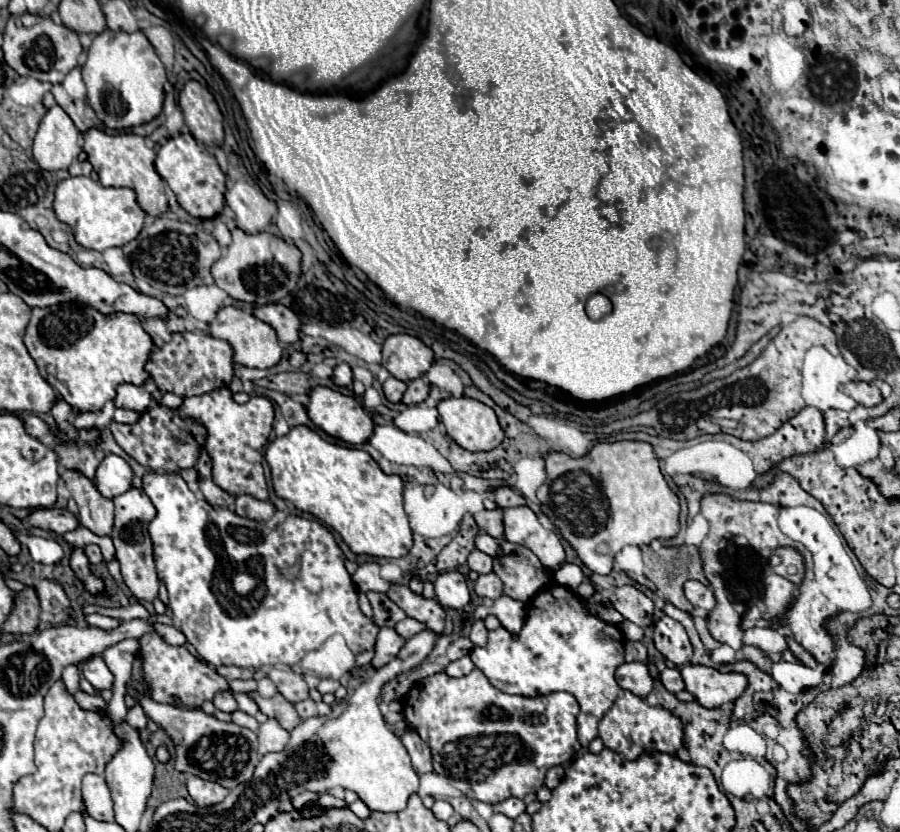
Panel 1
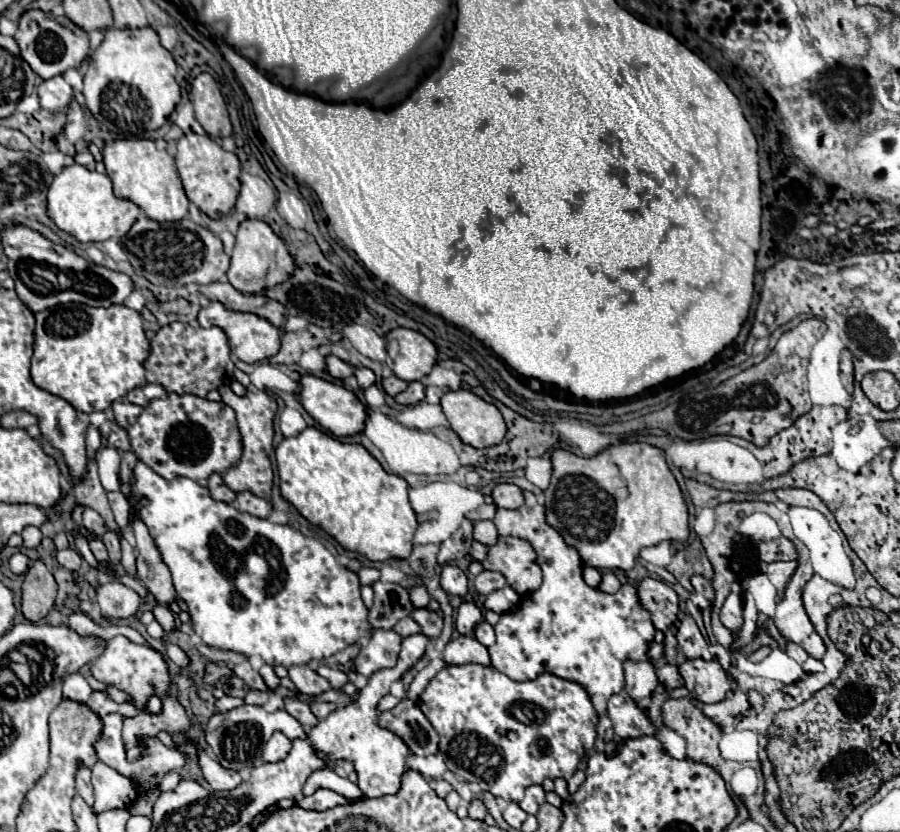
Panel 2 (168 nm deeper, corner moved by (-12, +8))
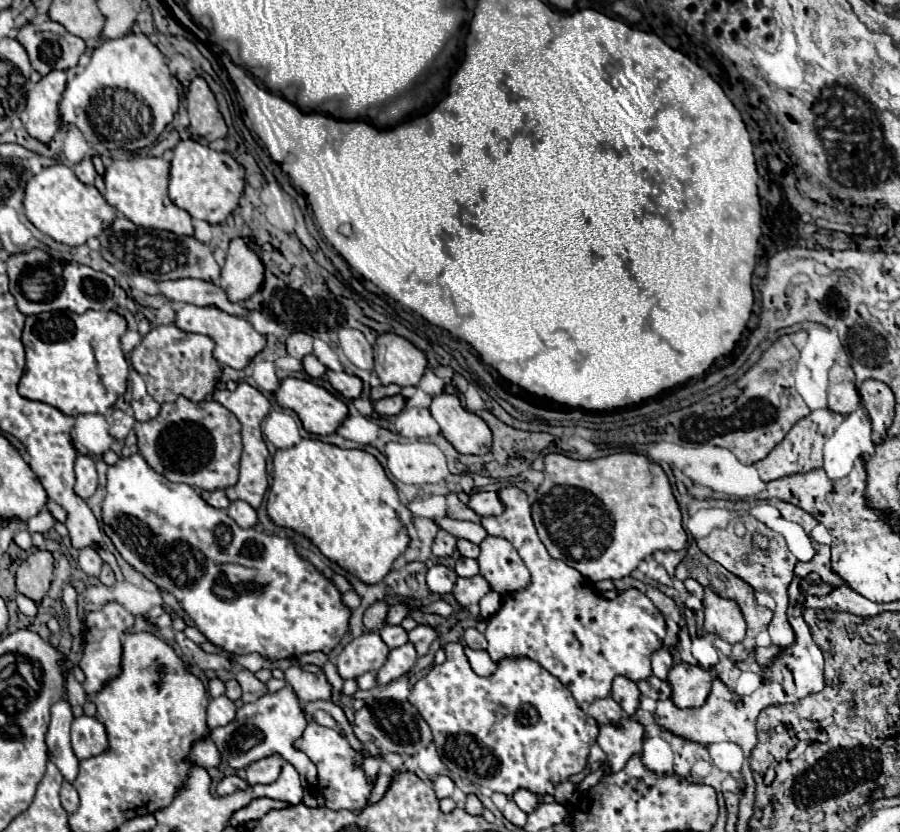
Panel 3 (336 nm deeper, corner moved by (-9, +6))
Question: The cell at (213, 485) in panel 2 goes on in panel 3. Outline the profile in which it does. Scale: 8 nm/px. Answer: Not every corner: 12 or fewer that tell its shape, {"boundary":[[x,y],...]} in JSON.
{"boundary":[[201,491],[201,497],[217,509],[227,509],[225,491]]}

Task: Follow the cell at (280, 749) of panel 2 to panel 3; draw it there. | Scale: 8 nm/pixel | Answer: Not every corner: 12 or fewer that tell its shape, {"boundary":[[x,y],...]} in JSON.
{"boundary":[[279,755],[251,763],[247,783],[273,783],[283,761]]}

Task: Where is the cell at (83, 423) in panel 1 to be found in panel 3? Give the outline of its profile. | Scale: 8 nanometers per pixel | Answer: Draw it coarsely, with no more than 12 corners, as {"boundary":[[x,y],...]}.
{"boundary":[[79,455],[75,461],[77,495],[91,497],[97,489],[93,459]]}

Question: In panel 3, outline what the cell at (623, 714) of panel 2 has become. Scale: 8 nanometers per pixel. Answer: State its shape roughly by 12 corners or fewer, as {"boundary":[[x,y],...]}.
{"boundary":[[611,697],[595,699],[587,715],[599,725],[617,725],[621,707]]}

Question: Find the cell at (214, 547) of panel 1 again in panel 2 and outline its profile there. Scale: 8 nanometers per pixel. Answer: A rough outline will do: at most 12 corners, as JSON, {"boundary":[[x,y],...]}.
{"boundary":[[136,463],[206,645],[292,667],[372,637],[320,539]]}

